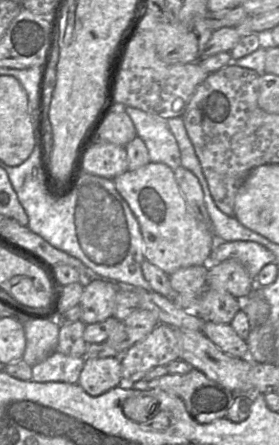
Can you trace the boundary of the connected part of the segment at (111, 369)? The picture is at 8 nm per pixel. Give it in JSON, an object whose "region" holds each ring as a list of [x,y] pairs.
{"region":[[[120,356],[85,358],[78,384],[91,396],[98,396],[124,384]]]}

